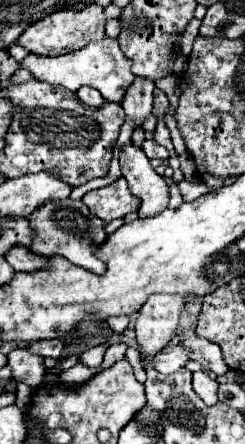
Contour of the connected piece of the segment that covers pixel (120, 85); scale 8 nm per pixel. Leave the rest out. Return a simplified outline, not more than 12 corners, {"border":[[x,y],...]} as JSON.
{"border":[[104,37],[62,57],[28,53],[34,79],[120,103],[134,81],[118,41]]}

